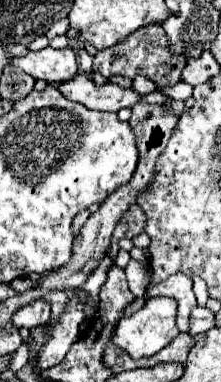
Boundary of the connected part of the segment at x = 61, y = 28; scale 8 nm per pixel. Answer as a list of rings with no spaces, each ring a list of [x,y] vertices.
[[[68,17],[62,18],[58,21],[56,21],[46,32],[46,36],[49,40],[54,39],[58,36],[65,35],[66,32],[69,30],[69,19]]]

